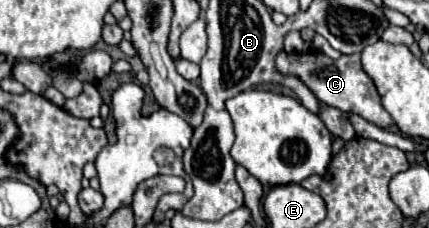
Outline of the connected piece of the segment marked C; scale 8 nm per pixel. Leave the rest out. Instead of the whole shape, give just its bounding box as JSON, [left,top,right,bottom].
[275,49,393,129]

